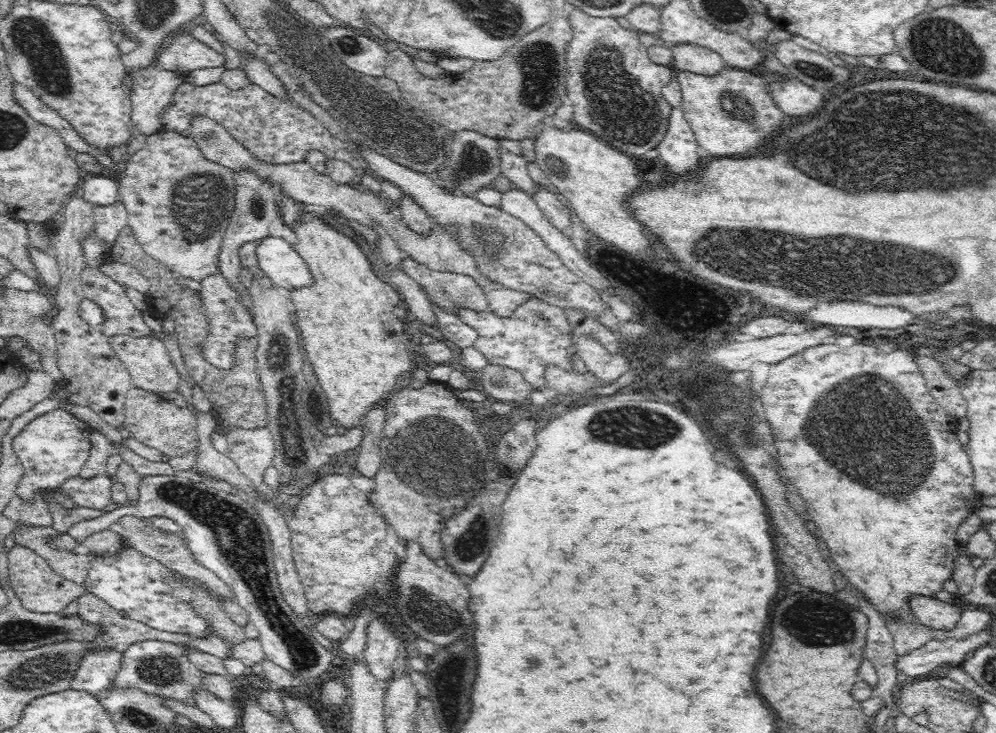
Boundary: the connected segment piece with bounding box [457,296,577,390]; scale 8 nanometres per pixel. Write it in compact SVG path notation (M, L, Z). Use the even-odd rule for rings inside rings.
M531 296L528 301L512 310L512 314L497 315L489 309L460 309L457 316L477 331L478 339L473 347L484 354L490 364L503 364L521 372L529 387L541 390L544 388L541 384L541 367L544 362L552 362L562 367L573 366L571 356L577 350L570 337L573 329L566 320L564 311L560 306ZM538 314L543 314L543 317L537 316Z

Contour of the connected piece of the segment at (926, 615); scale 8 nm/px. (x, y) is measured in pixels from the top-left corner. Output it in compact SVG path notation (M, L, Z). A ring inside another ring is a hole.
M936 597L910 598L910 609L916 617L916 622L929 629L952 631L956 628L963 614L962 608L951 602L936 599Z

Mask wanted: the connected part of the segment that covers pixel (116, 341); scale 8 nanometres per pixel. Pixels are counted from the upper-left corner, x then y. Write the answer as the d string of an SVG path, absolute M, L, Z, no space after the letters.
M112 334L108 337L112 352L116 353L118 360L126 369L128 384L130 386L147 390L148 392L174 392L178 387L181 376L166 353L164 343L156 337L132 337L124 334Z

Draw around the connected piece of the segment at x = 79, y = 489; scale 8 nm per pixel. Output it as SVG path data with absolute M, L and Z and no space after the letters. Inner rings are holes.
M106 474L84 480L74 477L60 487L71 495L71 499L77 506L102 511L111 503L112 478Z

